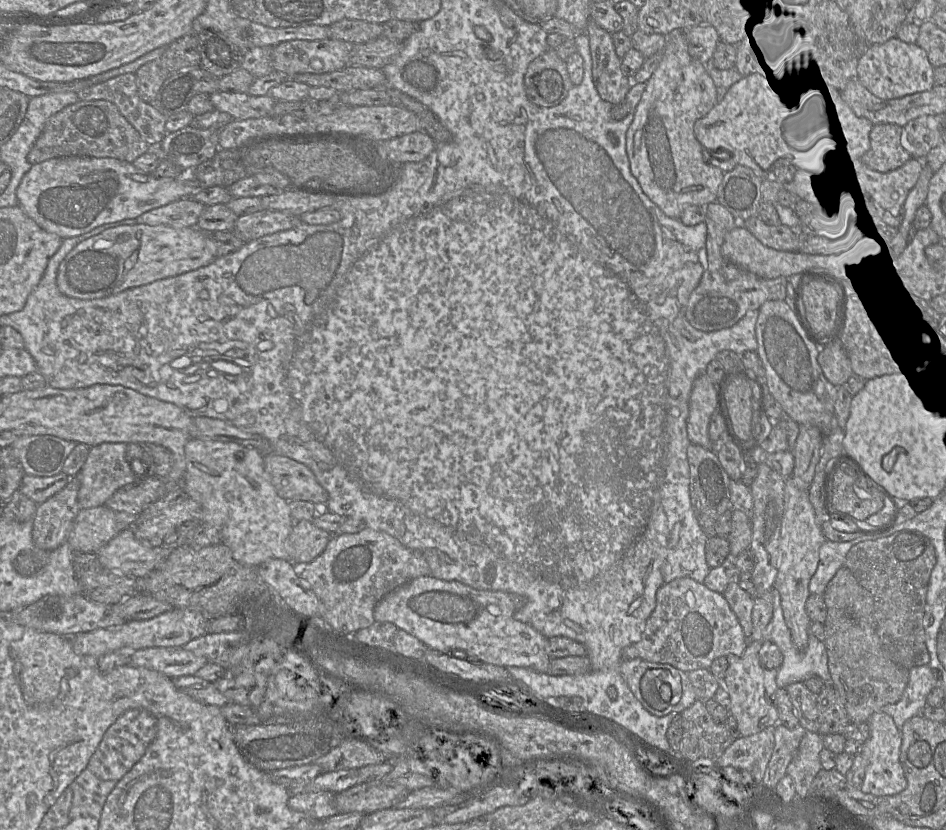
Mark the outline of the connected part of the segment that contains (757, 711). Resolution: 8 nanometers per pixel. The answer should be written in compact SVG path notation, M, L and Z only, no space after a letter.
M748 640L748 645L742 655L727 655L729 666L722 679L722 684L730 697L728 710L735 717L741 736L751 736L779 723L776 706L777 670L766 669L761 665L759 661L760 643Z

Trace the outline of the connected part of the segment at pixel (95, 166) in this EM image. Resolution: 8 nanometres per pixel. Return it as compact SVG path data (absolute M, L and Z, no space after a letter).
M69 156L49 159L32 165L22 178L17 200L23 211L42 229L57 234L62 239L87 233L95 227L124 219L137 218L152 209L191 197L198 189L193 171L182 172L177 178L156 177L138 170L133 163L115 158Z

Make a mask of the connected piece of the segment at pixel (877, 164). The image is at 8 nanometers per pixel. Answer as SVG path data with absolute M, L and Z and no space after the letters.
M872 124L867 137L867 144L857 154L855 160L860 160L866 166L878 172L887 172L903 165L911 155L902 147L900 142L901 127L896 124Z

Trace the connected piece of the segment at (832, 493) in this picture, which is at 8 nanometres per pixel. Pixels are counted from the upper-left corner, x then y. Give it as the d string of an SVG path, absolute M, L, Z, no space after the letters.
M843 460L826 486L826 513L832 519L848 516L866 520L884 506L882 486L871 479L856 460Z

